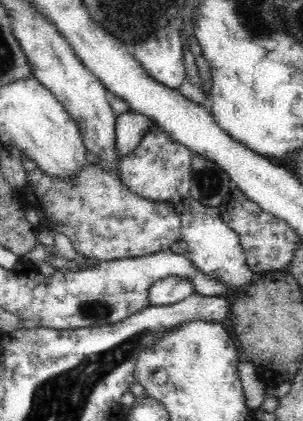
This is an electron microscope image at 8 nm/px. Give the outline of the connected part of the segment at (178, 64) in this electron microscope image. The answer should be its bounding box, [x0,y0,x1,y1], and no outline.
[130,26,186,89]

